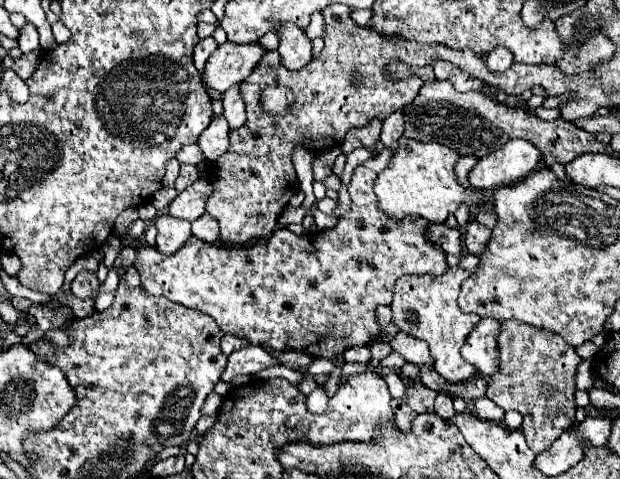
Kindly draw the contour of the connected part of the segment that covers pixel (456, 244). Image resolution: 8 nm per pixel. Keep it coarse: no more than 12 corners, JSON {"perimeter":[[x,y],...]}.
{"perimeter":[[430,225],[432,241],[448,255],[462,253],[462,235],[458,229]]}

